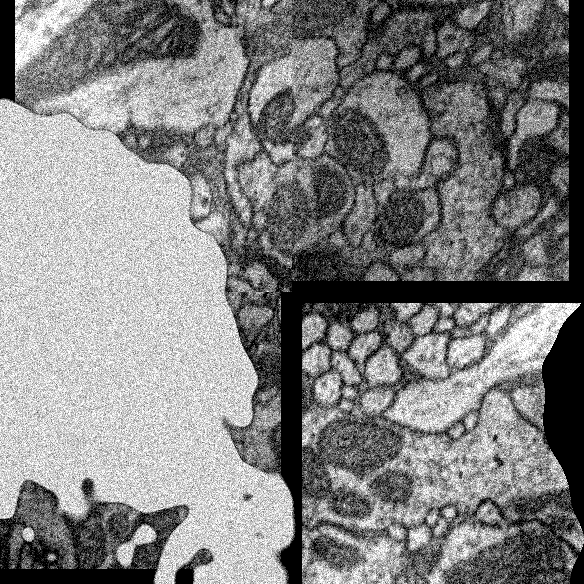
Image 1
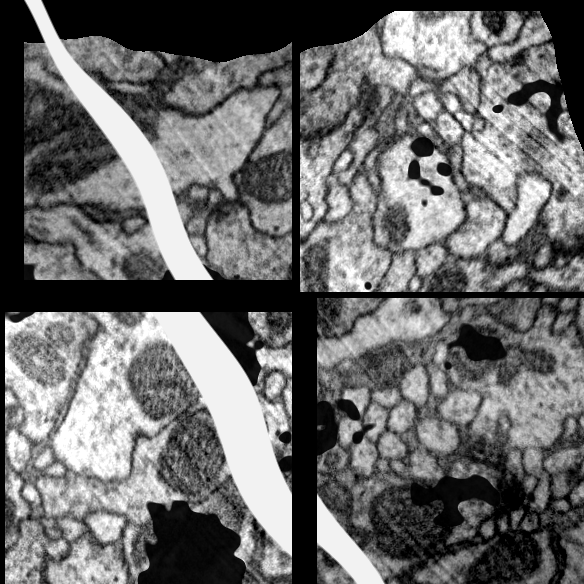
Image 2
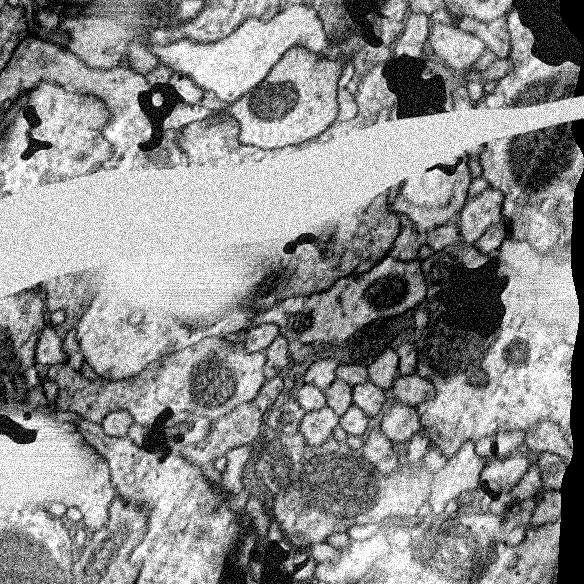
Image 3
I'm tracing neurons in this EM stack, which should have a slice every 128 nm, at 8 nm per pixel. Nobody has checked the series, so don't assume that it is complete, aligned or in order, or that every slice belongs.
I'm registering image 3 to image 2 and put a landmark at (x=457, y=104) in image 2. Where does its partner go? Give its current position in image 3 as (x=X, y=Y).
(x=478, y=53)

